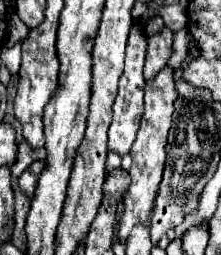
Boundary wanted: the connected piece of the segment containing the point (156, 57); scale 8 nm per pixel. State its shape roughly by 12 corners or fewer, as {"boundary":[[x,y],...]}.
{"boundary":[[164,26],[148,38],[144,78],[168,62],[174,32]]}

